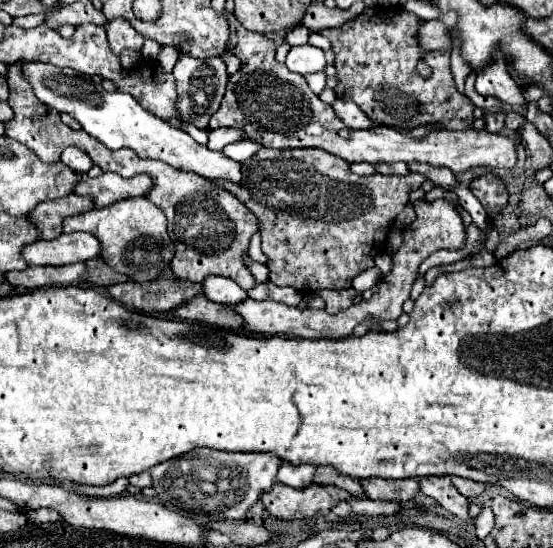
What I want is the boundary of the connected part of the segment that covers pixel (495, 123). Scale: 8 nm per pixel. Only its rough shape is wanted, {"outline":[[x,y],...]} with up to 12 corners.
{"outline":[[505,114],[487,116],[485,130],[499,134],[505,126]]}

